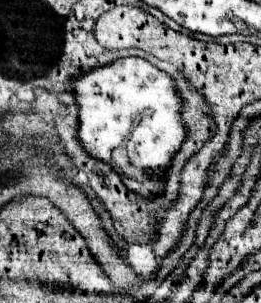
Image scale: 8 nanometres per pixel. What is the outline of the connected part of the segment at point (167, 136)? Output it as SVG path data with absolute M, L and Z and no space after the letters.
M119 58L115 62L107 62L89 72L73 76L73 96L79 108L77 138L83 144L85 152L91 158L115 166L127 190L143 198L163 194L163 186L157 186L157 182L161 184L165 180L173 156L181 150L187 138L185 122L181 118L183 100L173 78L143 58Z

